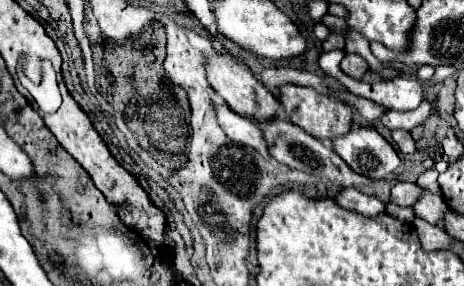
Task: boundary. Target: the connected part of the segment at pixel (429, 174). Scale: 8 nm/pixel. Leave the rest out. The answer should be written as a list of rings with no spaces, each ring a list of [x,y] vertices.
[[[435,168],[425,170],[425,172],[419,176],[417,186],[421,186],[423,190],[429,190],[429,192],[441,196],[441,190],[439,190],[439,184],[437,184],[437,170],[435,170]]]

